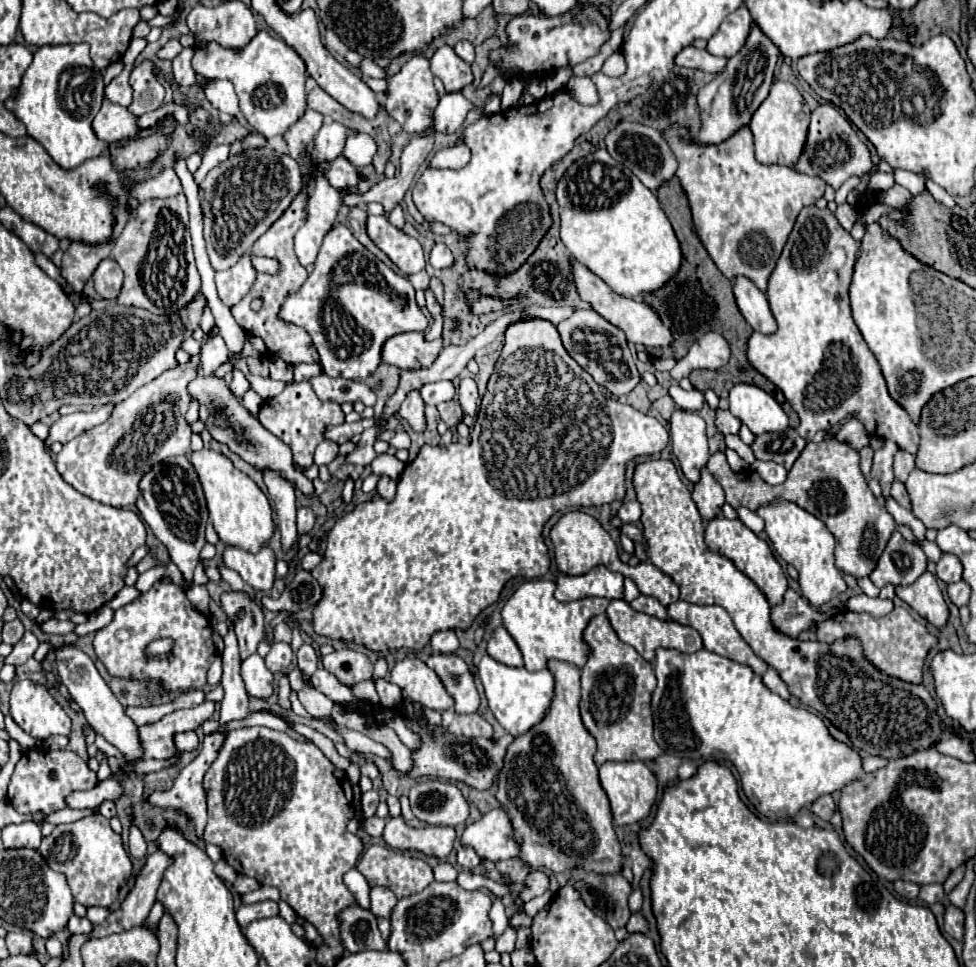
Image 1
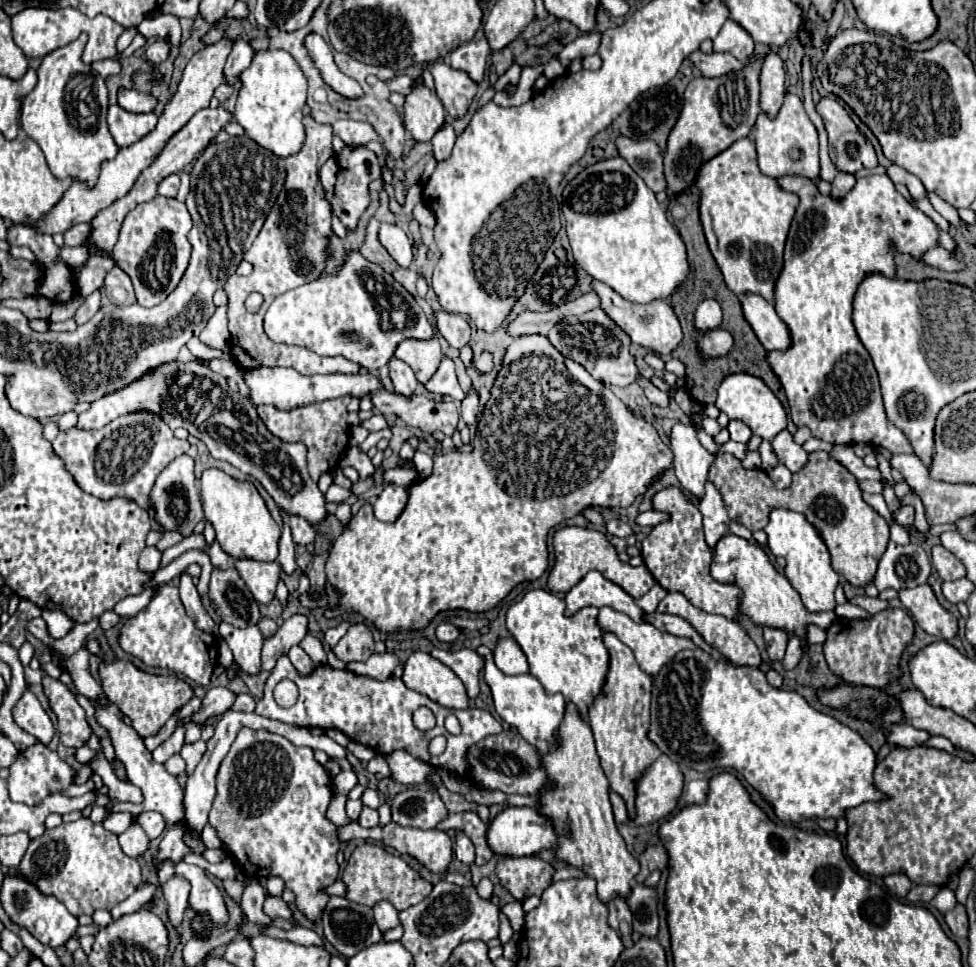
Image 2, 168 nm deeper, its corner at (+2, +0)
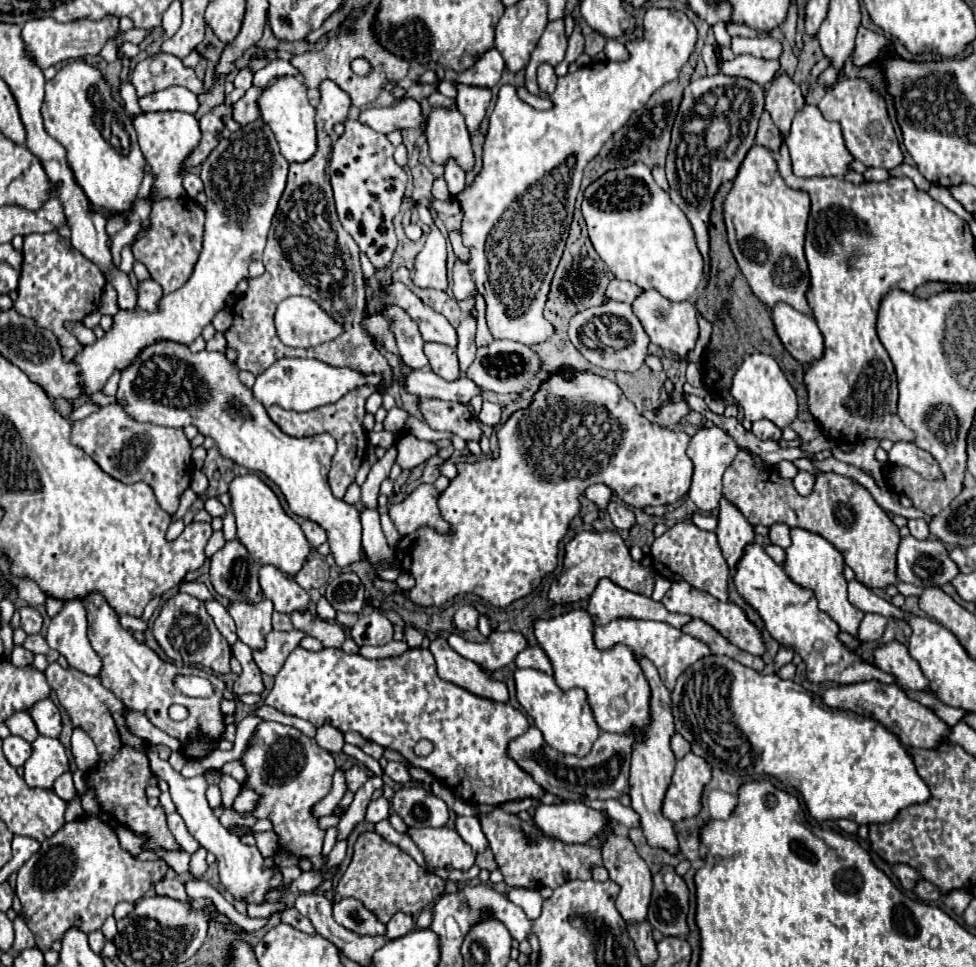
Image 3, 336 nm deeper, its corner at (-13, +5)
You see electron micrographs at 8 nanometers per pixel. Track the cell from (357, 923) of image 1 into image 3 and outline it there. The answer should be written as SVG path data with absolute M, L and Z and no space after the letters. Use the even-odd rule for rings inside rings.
M345 898L337 904L333 904L333 918L337 924L341 924L361 936L385 934L385 926L375 918L375 914L371 910L367 910L355 898Z

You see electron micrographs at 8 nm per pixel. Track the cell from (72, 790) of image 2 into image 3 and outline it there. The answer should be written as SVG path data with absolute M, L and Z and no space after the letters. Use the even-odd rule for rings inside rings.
M65 772L61 774L55 782L53 782L53 792L63 798L63 800L73 800L77 796L77 790L73 786L73 778L71 778L71 772Z

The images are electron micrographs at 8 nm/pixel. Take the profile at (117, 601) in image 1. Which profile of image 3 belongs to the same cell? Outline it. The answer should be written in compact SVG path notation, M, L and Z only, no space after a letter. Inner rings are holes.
M221 530L213 532L213 534L211 534L211 538L209 538L209 542L207 542L207 548L205 548L205 554L207 554L207 558L209 558L209 556L213 556L213 554L215 554L219 548L223 548L223 544L225 544L223 532L221 532Z

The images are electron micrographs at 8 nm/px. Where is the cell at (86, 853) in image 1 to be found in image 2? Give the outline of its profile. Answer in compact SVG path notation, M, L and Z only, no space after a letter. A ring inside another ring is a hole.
M84 817L74 823L62 823L56 829L46 829L44 835L32 839L26 855L18 865L18 873L36 883L42 893L58 897L76 917L80 913L92 915L96 909L112 909L114 905L128 899L140 885L140 865L120 849L118 835L110 833L102 823L94 823Z

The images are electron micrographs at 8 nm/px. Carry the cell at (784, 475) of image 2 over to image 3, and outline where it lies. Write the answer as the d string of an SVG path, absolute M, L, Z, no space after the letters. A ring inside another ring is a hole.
M799 472L799 474L793 478L793 484L795 484L795 488L797 488L797 492L799 492L801 496L807 496L807 494L811 494L811 490L813 490L815 476L809 474L809 472Z

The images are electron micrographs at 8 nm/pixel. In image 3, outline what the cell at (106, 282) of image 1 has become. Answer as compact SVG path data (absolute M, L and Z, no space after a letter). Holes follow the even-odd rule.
M155 280L139 282L139 308L145 312L155 312L157 302L163 298L163 288Z

